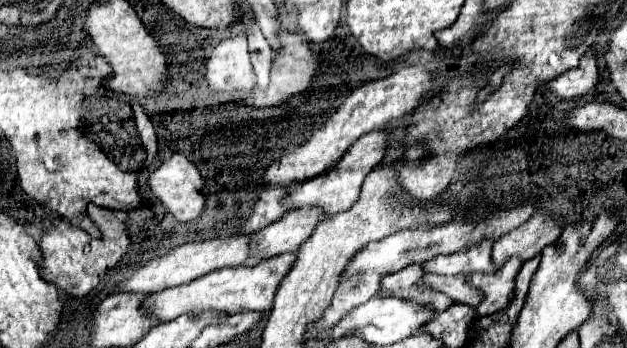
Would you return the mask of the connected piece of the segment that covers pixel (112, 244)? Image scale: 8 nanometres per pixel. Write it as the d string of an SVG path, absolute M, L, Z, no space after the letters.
M89 205L89 217L95 221L95 225L101 229L103 239L93 239L83 229L69 227L63 221L53 225L39 241L39 247L43 251L43 263L41 263L41 275L45 281L57 285L63 293L83 299L91 291L97 289L99 281L105 277L109 269L113 269L121 257L129 251L131 235L127 225L109 209Z

